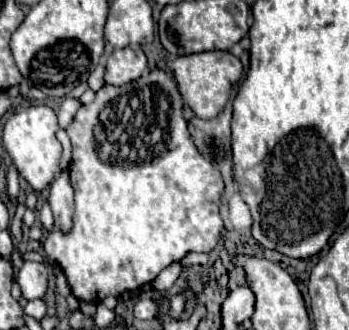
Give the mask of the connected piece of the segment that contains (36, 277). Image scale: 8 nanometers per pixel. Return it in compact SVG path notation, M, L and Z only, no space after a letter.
M24 261L18 271L18 285L24 299L42 299L48 289L48 269L44 263Z

